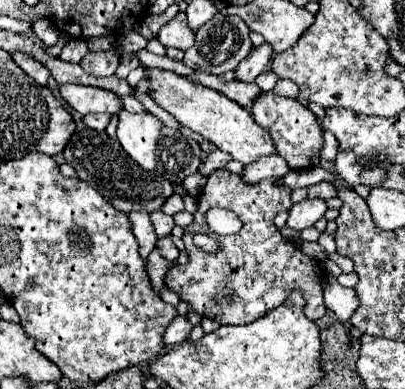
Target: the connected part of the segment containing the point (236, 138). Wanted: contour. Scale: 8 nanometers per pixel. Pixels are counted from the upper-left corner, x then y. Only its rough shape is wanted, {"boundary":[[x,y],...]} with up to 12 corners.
{"boundary":[[148,68],[152,98],[248,166],[272,136],[224,94]]}

